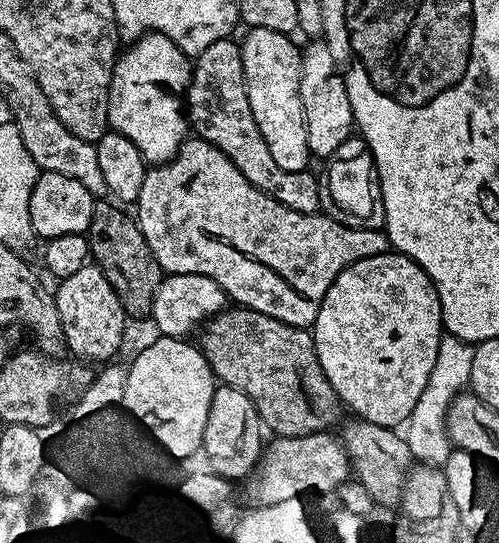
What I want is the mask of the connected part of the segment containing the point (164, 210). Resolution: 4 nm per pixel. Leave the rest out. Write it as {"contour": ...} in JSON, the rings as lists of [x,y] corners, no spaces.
{"contour":[[[198,138],[184,140],[182,146],[179,147],[179,153],[166,164],[148,167],[145,174],[145,186],[141,186],[141,194],[137,201],[138,208],[139,229],[141,234],[145,234],[145,242],[149,242],[149,250],[153,250],[153,258],[157,258],[164,273],[205,274],[205,278],[213,278],[213,282],[217,282],[217,286],[221,286],[236,305],[252,308],[261,314],[269,314],[269,318],[277,318],[295,328],[307,328],[314,325],[317,310],[321,310],[321,302],[325,298],[329,286],[333,286],[337,274],[341,274],[341,270],[345,270],[350,264],[361,258],[373,258],[377,254],[388,251],[389,248],[386,231],[378,228],[357,228],[343,223],[334,215],[331,217],[323,216],[324,214],[305,214],[297,210],[289,210],[289,206],[277,202],[269,194],[257,190],[257,186],[253,186],[253,182],[249,182],[249,178],[245,178],[245,174],[241,174],[241,170],[237,170],[235,163],[221,150],[217,150],[217,146],[213,146],[208,140]]]}

